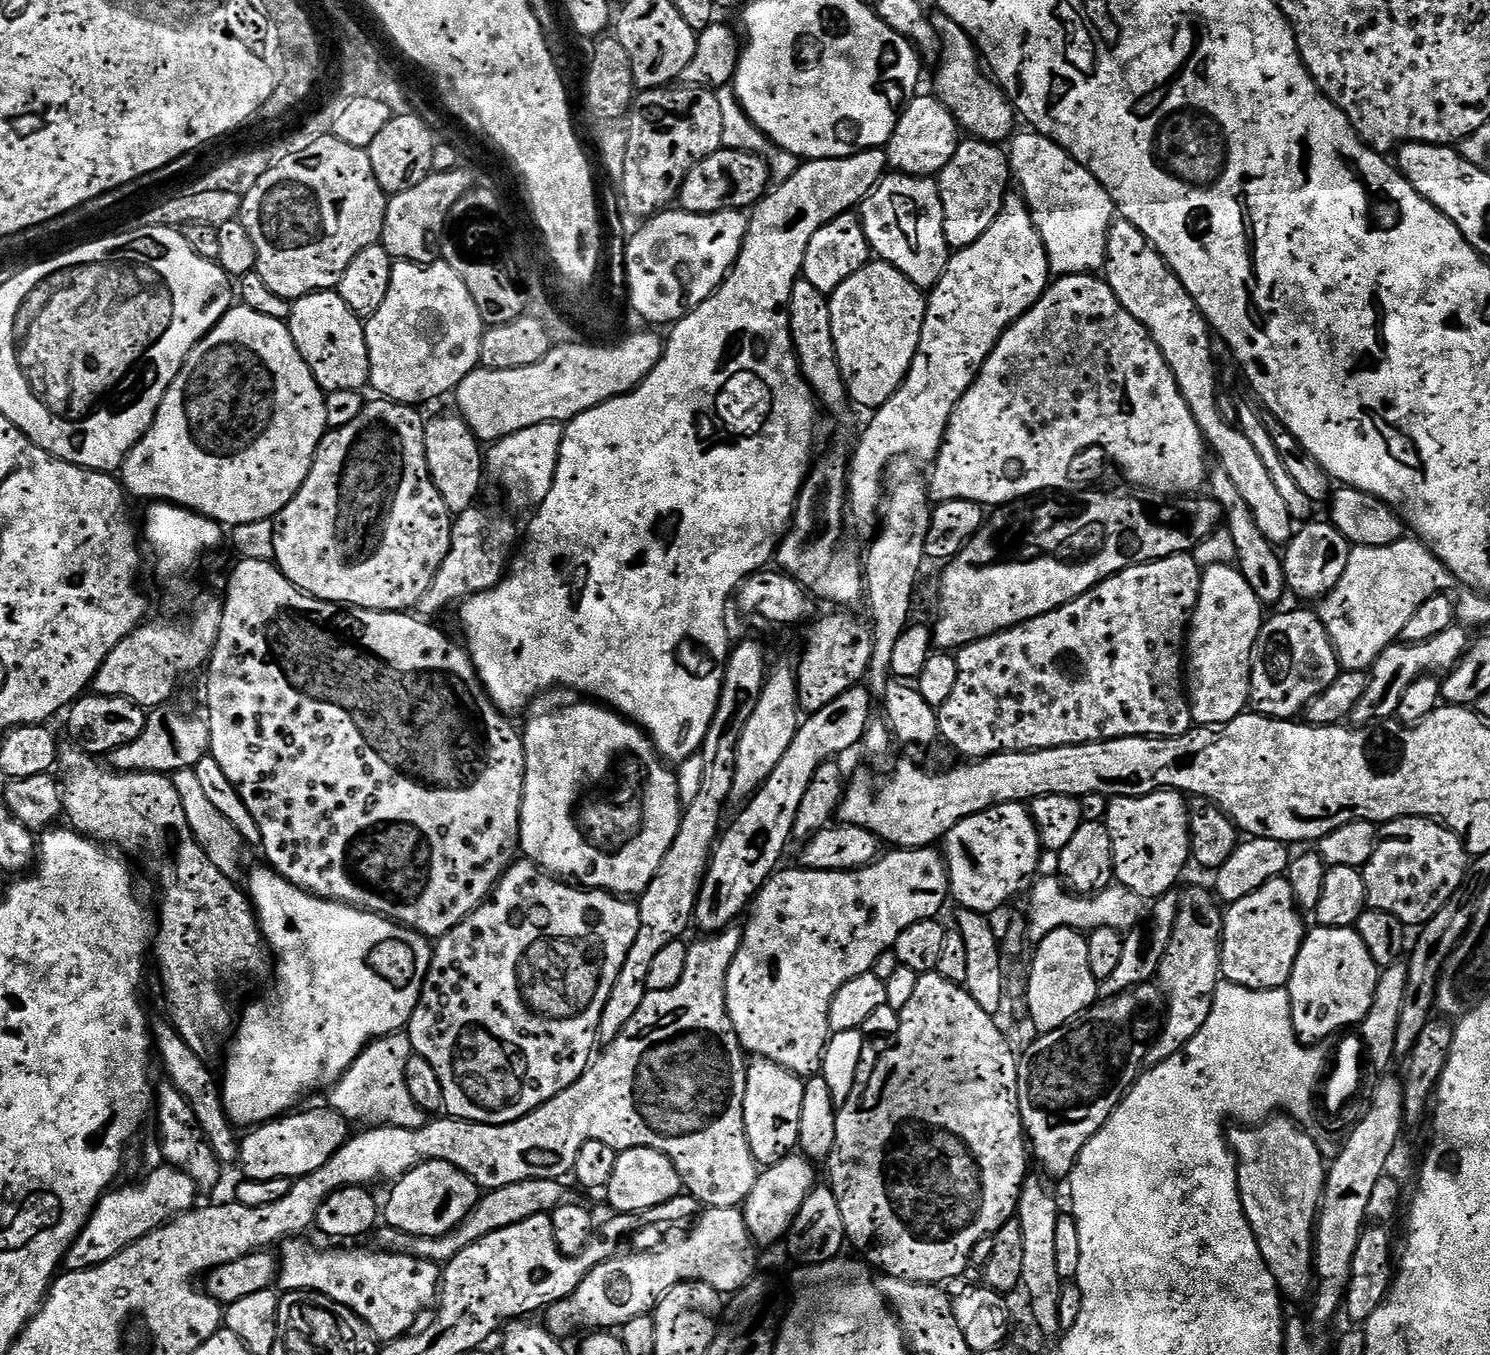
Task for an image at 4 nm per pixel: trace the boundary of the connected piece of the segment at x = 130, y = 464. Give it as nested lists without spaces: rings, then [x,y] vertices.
[[[243,306],[229,308],[224,317],[209,330],[194,346],[194,350],[186,358],[182,370],[174,378],[174,382],[166,390],[162,398],[162,406],[156,412],[154,422],[148,432],[128,452],[122,465],[122,483],[129,493],[141,496],[144,502],[167,502],[189,508],[192,512],[200,512],[211,520],[217,520],[222,526],[235,526],[242,522],[258,522],[279,517],[280,512],[298,494],[302,482],[312,469],[318,446],[324,440],[324,433],[329,431],[326,422],[326,402],[324,389],[318,386],[310,366],[298,354],[298,346],[294,346],[294,338],[290,338],[290,330],[283,320],[266,318],[266,314],[258,314],[258,310],[250,310]]]

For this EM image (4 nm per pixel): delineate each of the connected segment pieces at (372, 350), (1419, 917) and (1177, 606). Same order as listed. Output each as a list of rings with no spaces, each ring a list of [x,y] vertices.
[[[402,260],[393,263],[392,277],[390,278],[390,290],[386,290],[386,298],[382,302],[382,306],[378,310],[378,314],[367,317],[364,324],[364,337],[366,338],[366,346],[368,347],[368,357],[370,358],[370,388],[376,391],[377,397],[385,400],[397,400],[399,404],[411,404],[413,406],[421,406],[427,400],[436,400],[439,396],[451,393],[462,382],[462,378],[466,378],[475,370],[480,363],[480,347],[482,346],[482,338],[486,331],[484,320],[478,314],[478,306],[474,306],[474,298],[470,298],[470,290],[466,290],[466,282],[462,282],[462,278],[458,278],[458,274],[447,262],[437,262],[434,264],[415,264],[412,260]]]
[[[1403,816],[1401,820],[1389,820],[1379,829],[1378,836],[1380,841],[1374,854],[1362,869],[1368,907],[1394,914],[1394,918],[1398,918],[1405,926],[1427,924],[1434,918],[1434,914],[1438,914],[1438,910],[1442,910],[1442,906],[1446,906],[1457,896],[1468,868],[1470,872],[1470,857],[1464,849],[1463,840],[1443,824],[1423,816]]]
[[[1192,554],[1166,557],[1161,560],[1154,560],[1151,563],[1134,565],[1132,568],[1124,568],[1116,575],[1106,580],[1101,580],[1096,587],[1082,594],[1077,600],[1070,602],[1068,605],[1063,605],[1061,608],[1055,609],[1050,613],[1042,614],[1040,617],[1035,617],[1030,621],[1026,621],[1024,624],[1019,624],[1015,628],[1008,628],[1003,632],[994,633],[992,636],[984,637],[981,640],[974,641],[972,644],[959,649],[959,651],[955,653],[955,658],[958,662],[958,682],[955,684],[950,698],[946,698],[946,702],[936,713],[943,743],[946,742],[954,751],[961,752],[961,754],[964,755],[961,757],[975,762],[984,759],[986,756],[998,754],[999,752],[1037,752],[1043,748],[1061,748],[1062,746],[1070,746],[1071,744],[1098,744],[1105,740],[1117,740],[1118,738],[1130,738],[1131,736],[1181,736],[1182,734],[1191,732],[1194,727],[1194,721],[1192,718],[1192,705],[1189,704],[1186,695],[1186,637],[1190,627],[1192,612],[1198,602],[1201,575],[1202,568],[1196,564]]]

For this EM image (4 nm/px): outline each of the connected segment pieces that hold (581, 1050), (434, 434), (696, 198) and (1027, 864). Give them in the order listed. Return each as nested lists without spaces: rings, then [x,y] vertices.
[[[520,858],[504,872],[504,877],[497,882],[491,897],[482,906],[478,906],[474,914],[467,916],[461,924],[454,926],[454,930],[435,941],[418,1006],[408,1020],[406,1034],[412,1043],[413,1053],[426,1058],[426,1062],[434,1066],[434,1074],[438,1074],[438,1082],[442,1082],[442,1098],[449,1117],[469,1120],[472,1124],[509,1124],[521,1120],[534,1109],[550,1102],[550,1098],[562,1094],[562,1090],[569,1088],[588,1069],[597,1051],[596,1031],[602,1010],[606,1007],[606,998],[610,998],[610,990],[614,990],[614,978],[618,978],[618,970],[622,970],[622,962],[626,962],[626,954],[630,954],[630,946],[634,946],[634,938],[638,938],[639,921],[639,903],[610,892],[573,886],[545,872],[533,860]]]
[[[451,415],[436,416],[424,425],[426,466],[446,506],[453,514],[459,514],[477,503],[476,495],[480,492],[480,483],[486,477],[486,456],[482,451],[481,441],[477,440],[467,422],[461,420],[459,415]]]
[[[723,147],[719,152],[702,158],[702,162],[698,162],[698,166],[694,166],[690,174],[686,174],[680,187],[678,204],[683,211],[694,214],[751,210],[763,196],[768,195],[772,183],[772,171],[763,156]]]
[[[1023,803],[999,804],[960,820],[942,841],[951,899],[957,900],[960,908],[993,914],[1029,887],[1040,868],[1040,852],[1040,835]]]

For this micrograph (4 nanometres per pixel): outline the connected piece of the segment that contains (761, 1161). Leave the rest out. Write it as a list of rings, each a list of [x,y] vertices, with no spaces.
[[[756,1058],[749,1063],[746,1102],[742,1102],[742,1114],[746,1126],[746,1142],[750,1142],[750,1150],[757,1165],[777,1164],[782,1162],[782,1158],[797,1151],[803,1097],[804,1080],[778,1062]]]

